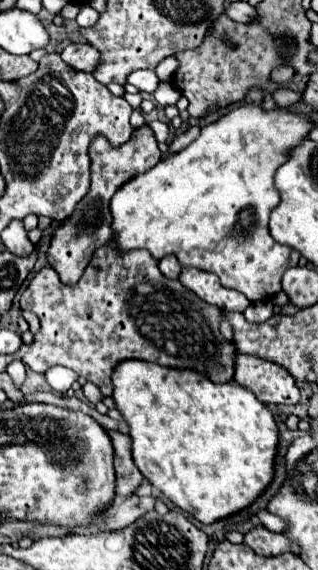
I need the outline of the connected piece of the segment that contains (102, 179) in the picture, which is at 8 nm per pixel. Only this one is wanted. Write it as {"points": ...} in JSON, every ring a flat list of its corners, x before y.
{"points":[[143,124,135,128,131,138,121,146,111,146,103,134,95,136,89,146,89,158,91,158,91,190,85,196,85,200,77,204,75,212,67,218,67,222,61,224,59,232,53,234,47,256,49,264,55,268,63,284,75,284,81,278,85,266,89,264,93,252,111,240,109,202,115,190,121,184,125,184,133,174,145,172,147,168,155,166,155,162,161,160,161,150,157,146,153,130,147,124]]}

